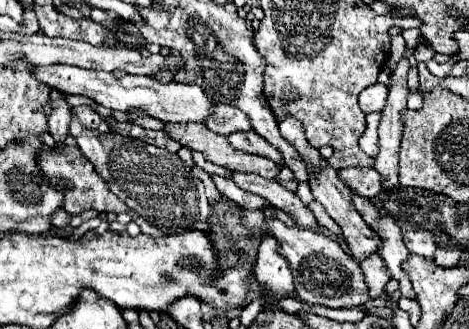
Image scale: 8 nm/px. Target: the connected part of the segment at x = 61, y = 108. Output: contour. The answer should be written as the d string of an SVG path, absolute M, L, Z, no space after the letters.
M51 89L49 93L49 133L53 135L55 141L59 141L59 147L65 147L65 139L69 133L69 123L71 123L71 105L67 103L65 95L57 89Z

